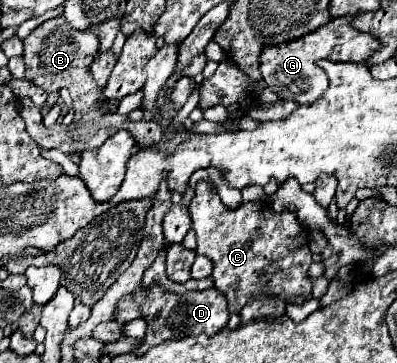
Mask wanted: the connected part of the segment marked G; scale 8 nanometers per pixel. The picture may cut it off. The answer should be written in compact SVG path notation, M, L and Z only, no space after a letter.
M351 16L331 18L329 24L315 32L309 32L289 44L279 44L277 48L265 48L261 54L261 74L267 86L277 92L283 100L293 100L297 104L313 104L327 90L327 74L317 66L317 60L327 58L333 62L365 62L381 46L381 40L359 32L353 28Z

